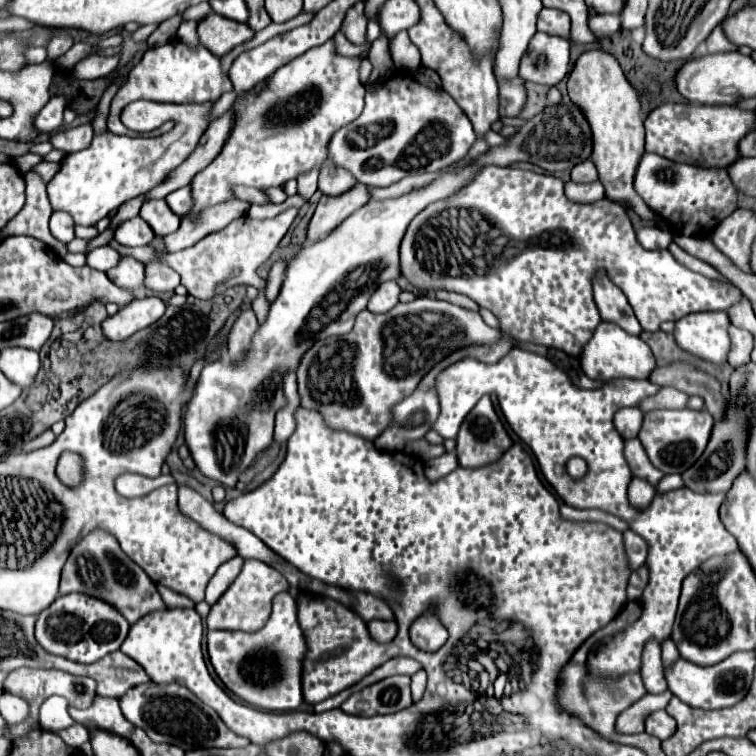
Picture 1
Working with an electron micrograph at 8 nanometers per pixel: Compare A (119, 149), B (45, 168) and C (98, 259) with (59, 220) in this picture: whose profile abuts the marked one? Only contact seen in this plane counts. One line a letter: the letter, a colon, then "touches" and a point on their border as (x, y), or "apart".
A: touches (66, 213)
B: apart
C: apart

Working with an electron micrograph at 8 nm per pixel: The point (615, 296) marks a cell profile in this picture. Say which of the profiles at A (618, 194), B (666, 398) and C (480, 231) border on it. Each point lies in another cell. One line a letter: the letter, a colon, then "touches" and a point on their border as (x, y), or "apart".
A: apart
B: apart
C: touches (620, 289)

